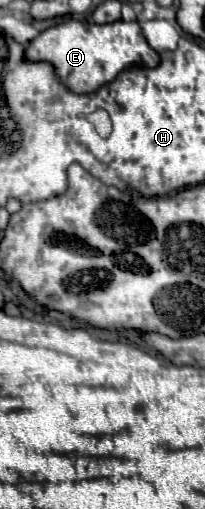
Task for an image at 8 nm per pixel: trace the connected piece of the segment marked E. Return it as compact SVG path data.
M66 20L40 32L26 44L24 60L48 62L56 68L56 78L76 94L88 94L96 88L112 82L122 70L130 66L154 68L160 58L142 38L138 22L112 22L112 24L90 24L78 20Z

